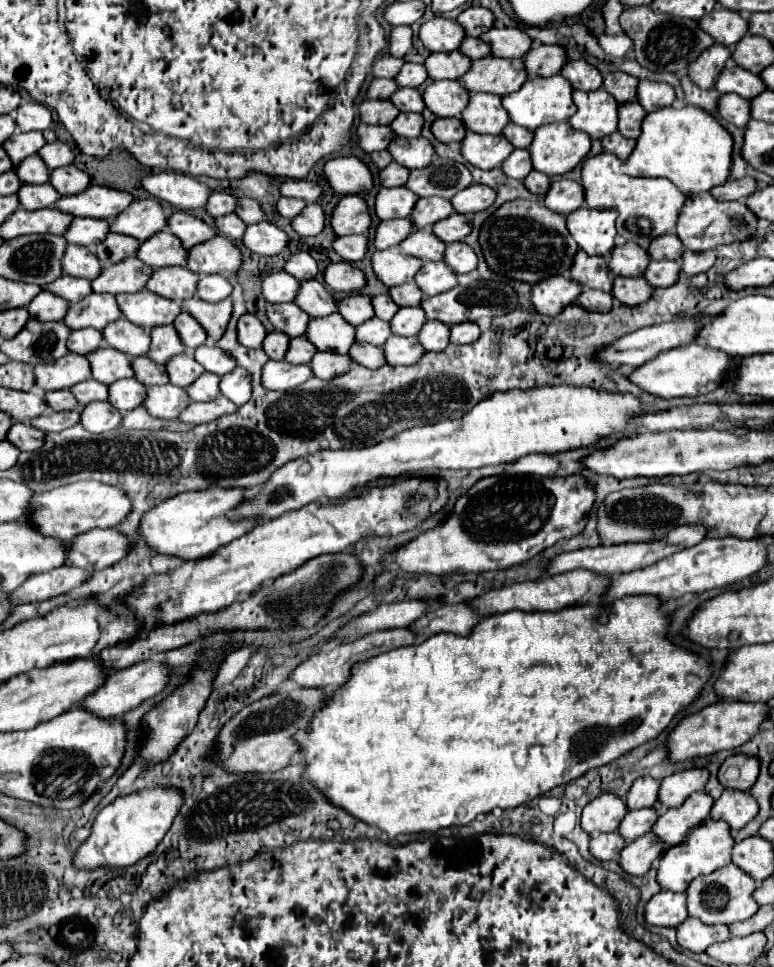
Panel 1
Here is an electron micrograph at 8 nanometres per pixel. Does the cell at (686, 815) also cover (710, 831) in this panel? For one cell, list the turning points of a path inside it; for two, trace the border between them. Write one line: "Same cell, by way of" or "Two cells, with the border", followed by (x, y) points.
Two cells, with the border (667, 847), (677, 846), (678, 844), (685, 842), (686, 838), (688, 838), (688, 836), (698, 826), (700, 826), (702, 822), (705, 822), (709, 817)

